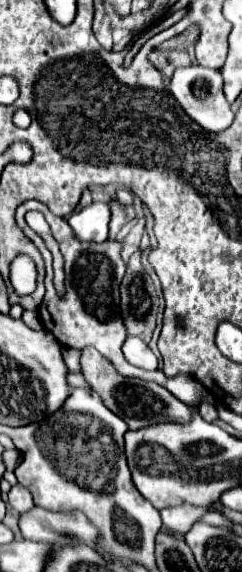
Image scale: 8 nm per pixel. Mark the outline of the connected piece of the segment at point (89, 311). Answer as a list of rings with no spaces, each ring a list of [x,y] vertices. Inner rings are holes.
[[[30,200],[30,202],[22,204],[16,210],[16,224],[20,226],[20,230],[26,236],[32,236],[32,230],[24,222],[26,210],[40,210],[44,214],[46,222],[52,228],[54,238],[60,244],[60,252],[64,256],[64,272],[66,272],[64,286],[66,286],[66,294],[58,296],[58,292],[54,290],[54,284],[52,284],[52,256],[46,250],[44,242],[40,242],[44,264],[46,264],[46,280],[44,280],[46,282],[46,296],[44,296],[44,302],[38,308],[38,314],[40,314],[40,320],[44,324],[44,328],[48,332],[52,332],[62,346],[76,348],[76,350],[82,350],[86,346],[94,346],[104,358],[108,358],[114,364],[114,368],[122,376],[156,382],[156,384],[164,386],[166,390],[170,390],[176,398],[180,398],[182,402],[188,402],[188,404],[190,402],[202,402],[202,400],[212,402],[214,398],[206,392],[206,388],[200,382],[192,380],[192,376],[178,374],[174,378],[168,378],[162,370],[146,372],[146,370],[136,368],[130,362],[126,362],[126,358],[122,354],[122,344],[124,344],[124,338],[126,338],[126,328],[124,328],[124,322],[120,318],[120,300],[118,300],[120,298],[118,288],[120,288],[120,282],[122,282],[124,272],[126,272],[126,264],[124,264],[122,256],[120,256],[122,242],[116,242],[116,240],[106,240],[102,244],[82,242],[82,240],[76,238],[76,234],[72,232],[72,228],[68,226],[68,222],[64,218],[54,216],[42,202],[36,202],[36,200]]]

